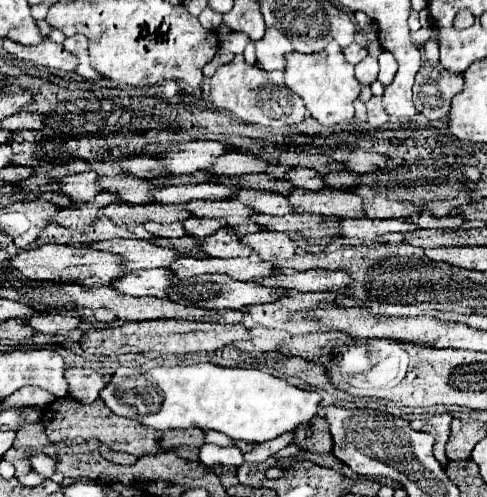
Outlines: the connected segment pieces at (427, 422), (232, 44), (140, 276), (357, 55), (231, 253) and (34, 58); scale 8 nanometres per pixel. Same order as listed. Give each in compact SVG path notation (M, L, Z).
M444 413L444 415L434 415L430 419L414 419L410 425L418 431L426 431L426 433L432 433L436 443L434 443L434 457L438 459L438 463L446 469L448 465L448 459L446 459L446 453L444 453L444 445L450 437L450 421L452 421L452 415Z
M228 33L220 39L220 45L222 45L222 49L226 49L230 53L242 53L244 47L248 45L248 41L250 39L244 33Z
M160 267L160 269L140 269L124 273L112 287L116 293L132 295L132 297L144 297L144 295L158 295L168 289L170 283L174 283L176 277Z
M352 43L350 47L346 47L346 49L344 49L344 57L346 57L346 61L348 61L348 63L352 63L352 65L360 63L366 55L368 55L368 49L366 49L366 47L362 47L362 45L358 45L358 43Z
M222 227L200 243L200 251L206 257L250 257L252 249L240 243L240 237L230 229Z
M4 39L4 49L12 57L22 61L32 61L34 67L46 67L52 73L76 73L76 67L78 67L78 57L66 51L64 45L52 43L50 39L34 47L18 45L10 39Z

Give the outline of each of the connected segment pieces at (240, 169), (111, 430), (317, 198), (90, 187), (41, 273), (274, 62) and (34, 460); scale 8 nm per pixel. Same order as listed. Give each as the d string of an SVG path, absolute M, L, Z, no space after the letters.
M230 151L224 153L222 157L218 157L218 161L214 161L214 165L210 165L210 169L204 169L206 173L212 175L248 175L248 173L268 173L276 179L284 177L290 167L284 165L270 165L264 161L258 161L254 155L250 153L238 153L238 151Z
M56 399L52 405L48 405L42 413L42 421L46 421L48 427L48 439L50 441L66 441L66 439L98 439L104 445L108 445L112 451L122 451L122 453L132 453L136 457L142 455L154 455L158 453L158 447L178 447L178 445L192 445L192 447L200 447L204 443L204 433L198 427L190 427L190 429L168 429L168 431L156 431L150 429L146 425L142 425L140 421L134 419L126 419L126 417L116 417L106 405L104 401L96 399L90 405L82 405L74 399Z
M300 187L290 189L288 193L290 205L294 205L296 213L310 215L326 215L326 217L362 217L362 201L350 191L338 189L320 189L306 191Z
M94 171L78 173L78 175L66 175L58 181L60 183L58 193L70 197L72 201L92 201L100 193L100 187L96 181L98 181L98 175Z
M42 245L26 249L8 259L8 267L18 269L30 281L54 281L54 283L78 283L86 287L112 285L124 271L120 257L104 251L96 251L88 245Z
M268 27L264 39L256 41L254 45L256 45L258 65L266 71L274 71L274 69L284 71L286 69L286 61L284 61L286 55L294 53L294 47L292 47L290 39L274 27Z
M38 453L38 455L28 457L28 461L32 463L32 469L34 469L36 473L42 473L42 475L46 475L46 477L50 477L50 475L54 473L54 459L48 457L48 455Z

